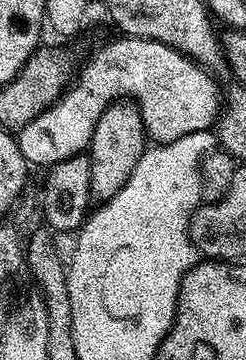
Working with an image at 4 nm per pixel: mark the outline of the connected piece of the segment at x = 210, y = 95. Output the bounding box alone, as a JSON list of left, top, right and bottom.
[17,36,224,168]

